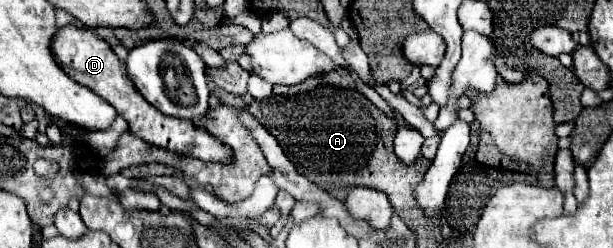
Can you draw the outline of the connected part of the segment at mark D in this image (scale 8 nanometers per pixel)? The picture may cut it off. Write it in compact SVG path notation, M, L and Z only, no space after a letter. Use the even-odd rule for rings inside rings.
M83 26L61 28L55 34L55 58L75 82L81 82L105 102L109 102L117 110L117 114L127 120L129 132L133 132L137 138L147 140L153 146L163 146L163 150L171 150L173 154L191 154L193 158L203 158L203 162L227 162L227 158L231 158L231 152L227 150L227 146L223 146L223 142L211 138L205 130L199 130L199 126L191 126L191 120L165 116L163 112L147 104L139 90L131 86L131 78L127 78L123 60L119 60L111 46L105 40L97 38L93 30Z

